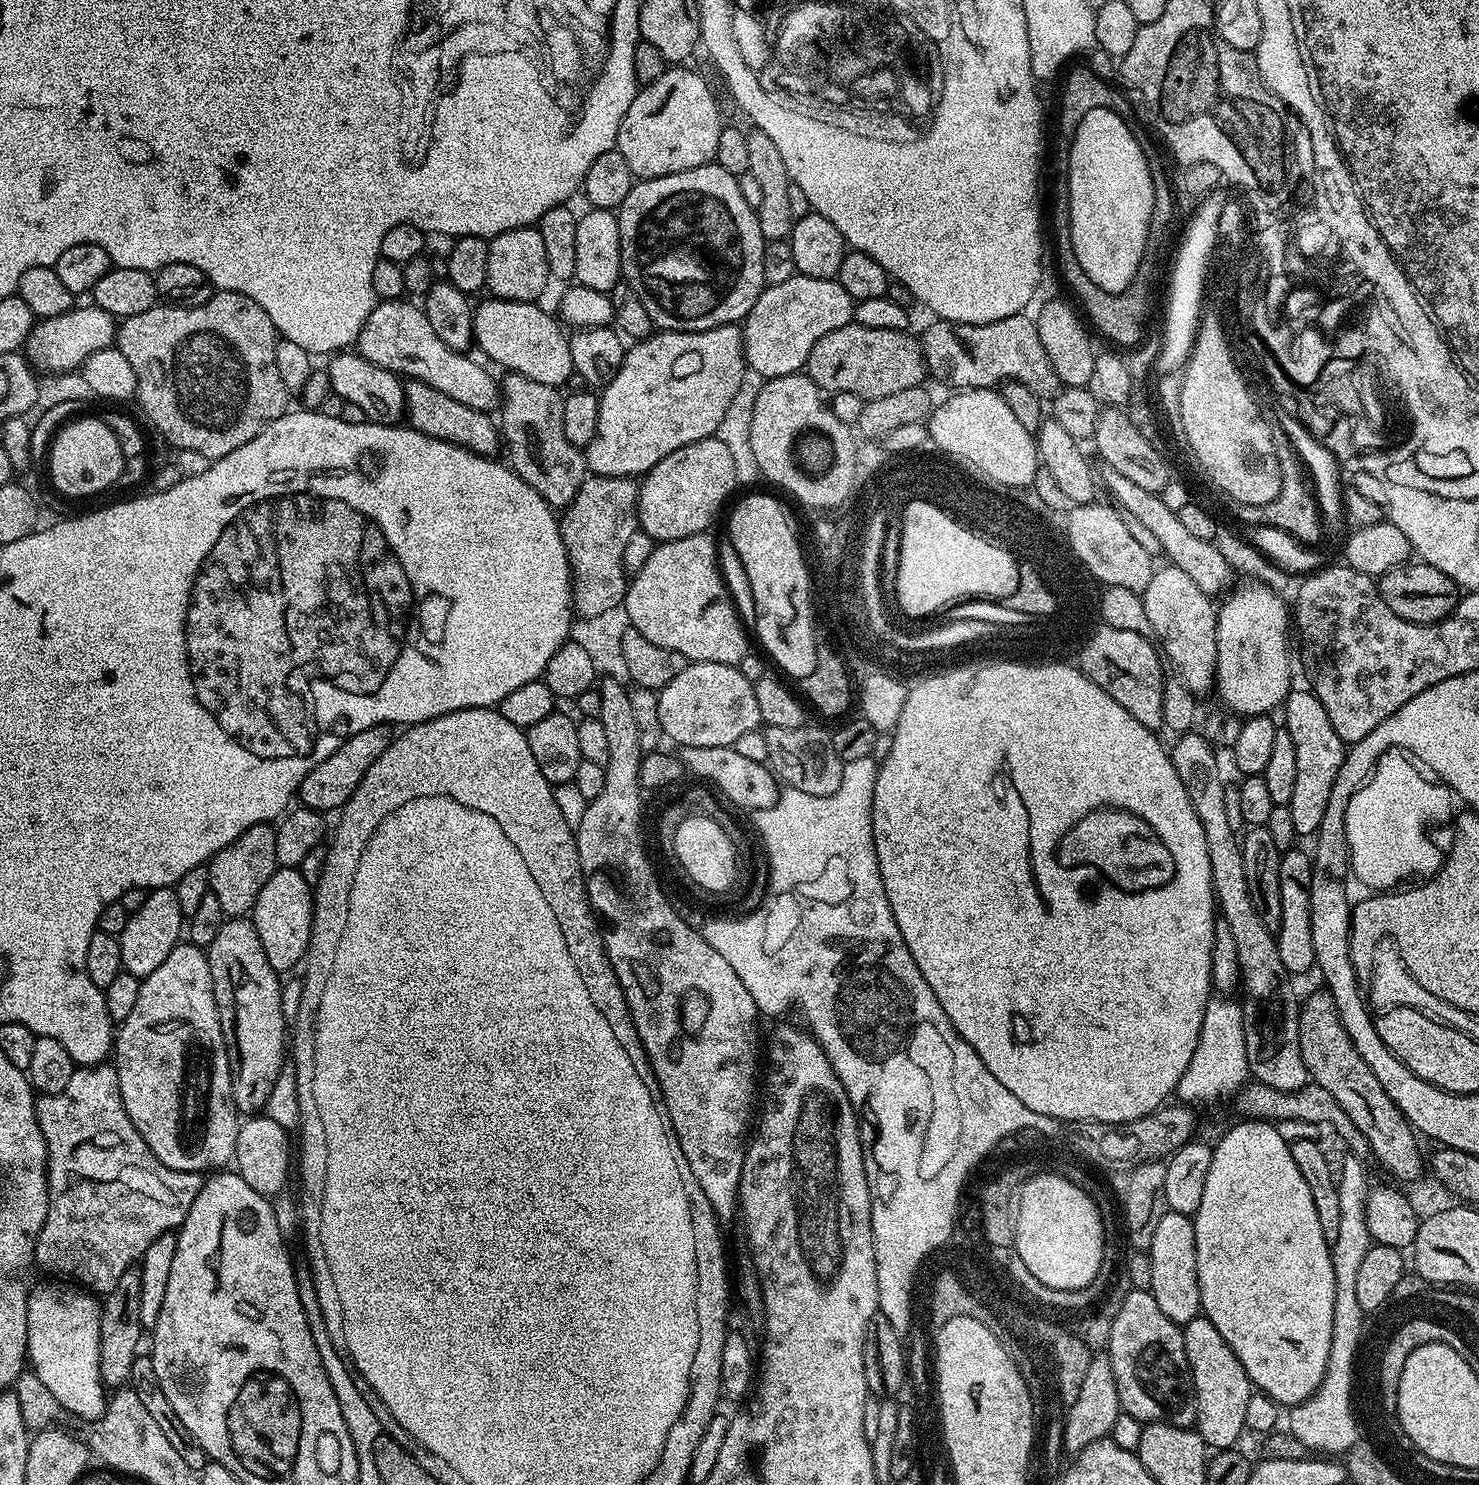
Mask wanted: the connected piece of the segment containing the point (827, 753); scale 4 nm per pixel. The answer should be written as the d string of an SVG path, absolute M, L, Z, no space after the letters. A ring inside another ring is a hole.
M774 726L765 727L763 734L766 738L768 764L787 787L802 790L802 794L829 796L834 794L834 790L838 790L838 786L842 786L842 770L845 763L838 758L838 754L834 754L829 729L805 726L785 730L782 726Z

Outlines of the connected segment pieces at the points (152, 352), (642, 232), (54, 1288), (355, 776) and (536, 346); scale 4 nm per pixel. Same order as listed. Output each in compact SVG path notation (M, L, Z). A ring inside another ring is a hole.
M216 290L202 306L178 308L160 302L143 314L123 317L114 344L134 366L135 399L140 400L145 418L172 443L173 449L198 450L198 454L214 461L238 450L238 446L246 446L250 438L289 411L290 394L282 386L274 358L277 339L276 328L258 302L237 292Z
M713 162L678 174L666 174L662 178L633 183L630 194L626 194L626 198L619 206L618 215L620 217L620 270L623 279L632 287L634 294L642 298L642 306L646 306L646 314L650 314L652 323L657 329L666 332L701 332L723 324L736 324L743 321L754 306L754 302L758 302L760 293L766 287L762 274L762 254L766 241L758 226L755 208L750 206L750 202L746 202L746 198L742 198L739 179L722 170L722 166Z
M52 1282L33 1287L28 1294L28 1350L31 1371L54 1394L65 1413L73 1412L87 1422L95 1422L104 1415L106 1385L100 1376L100 1304L91 1291L68 1282Z
M375 724L346 738L346 742L342 742L342 746L334 750L334 754L322 758L322 762L318 762L306 774L298 789L299 803L321 814L329 814L328 812L332 811L335 813L343 809L346 801L354 794L358 782L362 782L366 770L370 770L370 766L374 766L374 762L382 758L382 754L391 746L393 739L393 729L382 724Z
M487 298L475 305L472 313L472 339L475 347L481 348L504 370L516 372L534 382L542 382L551 388L567 385L574 375L569 337L555 315L543 312L539 303L510 302Z

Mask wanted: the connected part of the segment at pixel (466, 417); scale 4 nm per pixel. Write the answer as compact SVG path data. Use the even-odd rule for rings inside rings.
M409 379L403 385L403 389L407 419L411 427L417 428L422 434L457 444L459 448L466 448L489 458L495 457L499 448L501 451L502 432L497 421L489 413L479 412L470 406L462 406L462 402L454 402L454 398L446 398L442 390L434 390L434 386L426 382Z

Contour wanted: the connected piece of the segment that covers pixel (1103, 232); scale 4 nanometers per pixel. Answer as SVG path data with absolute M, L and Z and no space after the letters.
M1111 108L1090 110L1086 114L1086 118L1082 118L1082 122L1078 122L1074 126L1073 132L1076 133L1073 134L1072 145L1068 148L1068 177L1066 177L1066 183L1068 186L1069 222L1072 224L1074 254L1077 255L1078 265L1090 278L1091 287L1106 293L1110 293L1114 288L1124 288L1124 284L1128 284L1128 280L1132 277L1132 268L1136 268L1136 260L1140 260L1140 244L1144 244L1144 224L1148 224L1148 208L1152 208L1154 203L1154 182L1152 181L1152 171L1148 165L1148 152L1136 141L1131 126L1124 119L1125 117L1121 113Z

